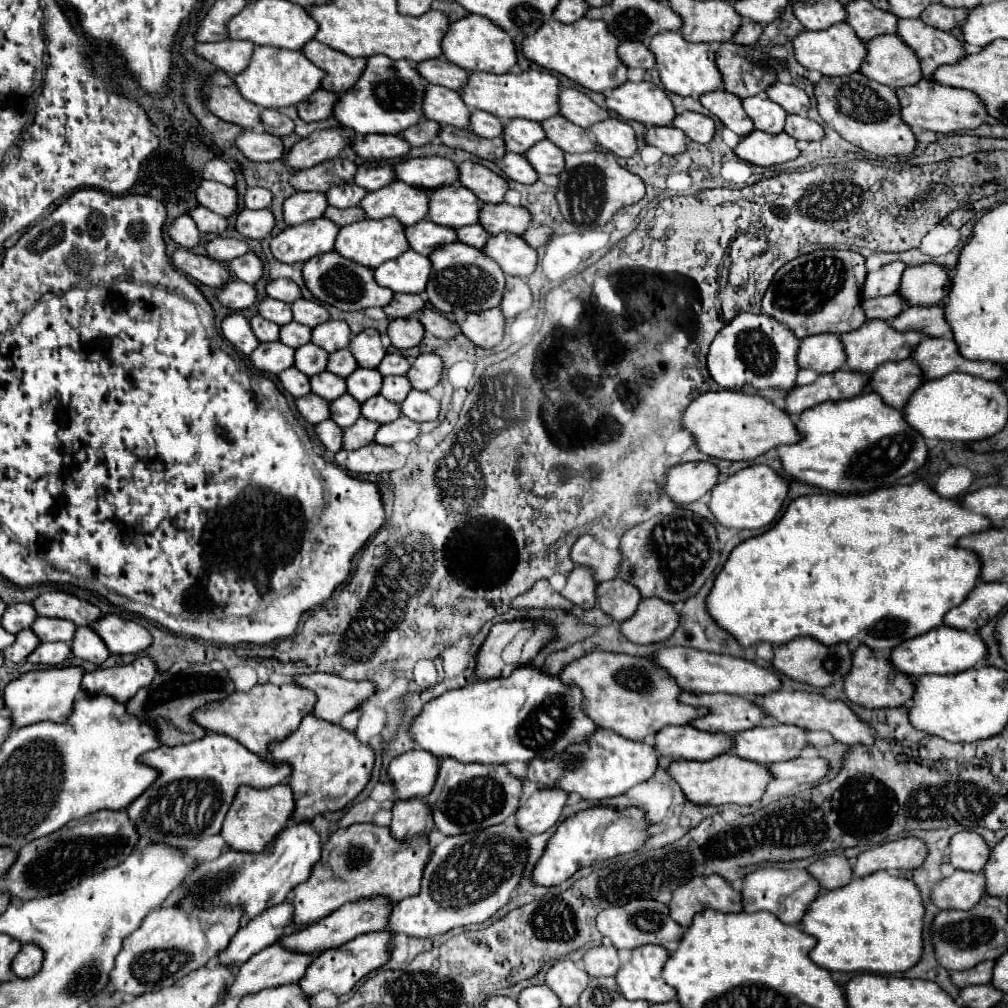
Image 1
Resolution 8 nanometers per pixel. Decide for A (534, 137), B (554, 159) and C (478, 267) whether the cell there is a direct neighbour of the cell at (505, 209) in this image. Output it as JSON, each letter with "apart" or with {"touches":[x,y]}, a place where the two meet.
{"A":"apart","B":"apart","C":"apart"}

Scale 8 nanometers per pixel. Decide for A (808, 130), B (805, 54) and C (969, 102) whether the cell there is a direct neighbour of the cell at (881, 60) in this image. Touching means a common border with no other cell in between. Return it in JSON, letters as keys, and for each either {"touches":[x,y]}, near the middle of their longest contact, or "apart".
{"A":"apart","B":{"touches":[863,56]},"C":{"touches":[909,85]}}

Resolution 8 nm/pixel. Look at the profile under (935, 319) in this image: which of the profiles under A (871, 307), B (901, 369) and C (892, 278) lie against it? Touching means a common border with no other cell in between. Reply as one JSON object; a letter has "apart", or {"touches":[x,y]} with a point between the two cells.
{"A":{"touches":[899,314]},"B":"apart","C":"apart"}

